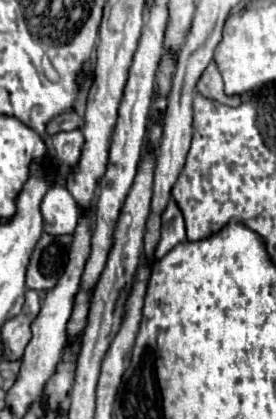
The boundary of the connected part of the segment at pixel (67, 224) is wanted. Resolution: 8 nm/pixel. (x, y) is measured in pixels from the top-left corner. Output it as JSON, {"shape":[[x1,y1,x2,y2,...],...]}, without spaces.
{"shape":[[56,184,42,200,44,232,60,236,72,234,78,226,78,206,64,184]]}

